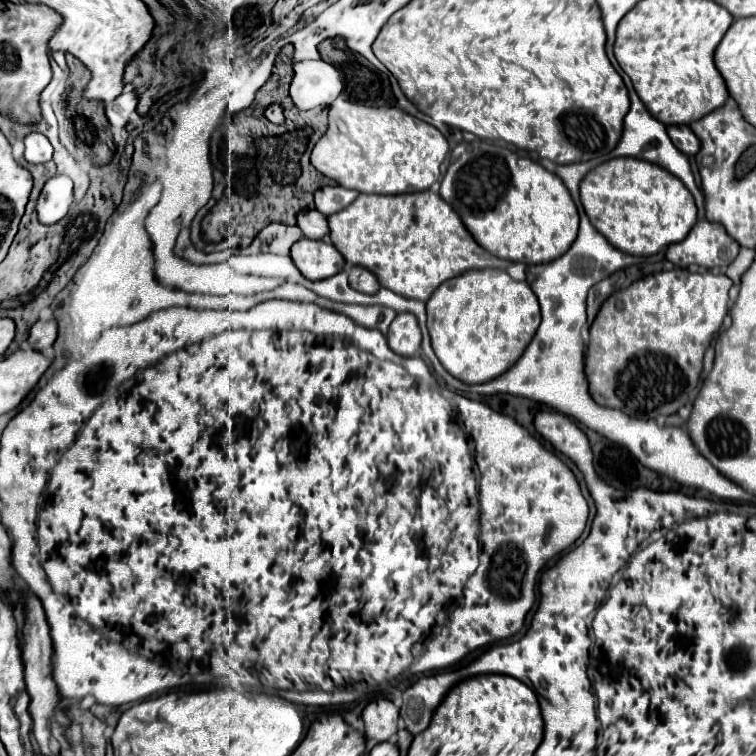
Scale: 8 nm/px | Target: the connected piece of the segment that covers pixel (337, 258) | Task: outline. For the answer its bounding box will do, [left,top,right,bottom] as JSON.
[291,239,345,281]

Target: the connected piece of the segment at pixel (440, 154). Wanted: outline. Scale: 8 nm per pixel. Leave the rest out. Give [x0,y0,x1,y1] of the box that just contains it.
[311,99,449,193]

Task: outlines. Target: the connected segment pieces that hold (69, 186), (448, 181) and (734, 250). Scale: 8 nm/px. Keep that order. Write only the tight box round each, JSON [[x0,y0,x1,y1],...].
[[37,175,75,225],[439,141,579,265],[667,221,741,269]]

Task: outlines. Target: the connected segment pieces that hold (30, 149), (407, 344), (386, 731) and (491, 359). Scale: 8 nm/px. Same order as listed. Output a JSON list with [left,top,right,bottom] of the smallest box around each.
[[25,133,53,163],[387,313,421,357],[361,699,399,741],[427,269,541,383]]

